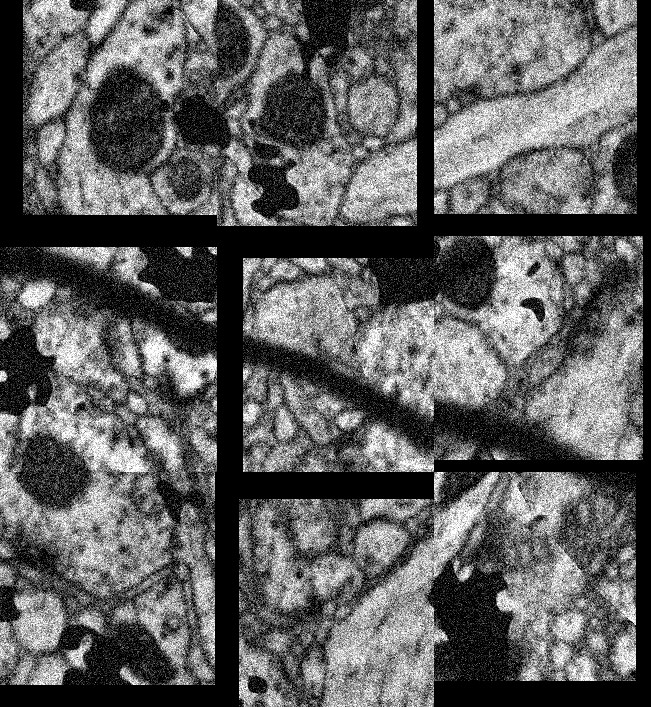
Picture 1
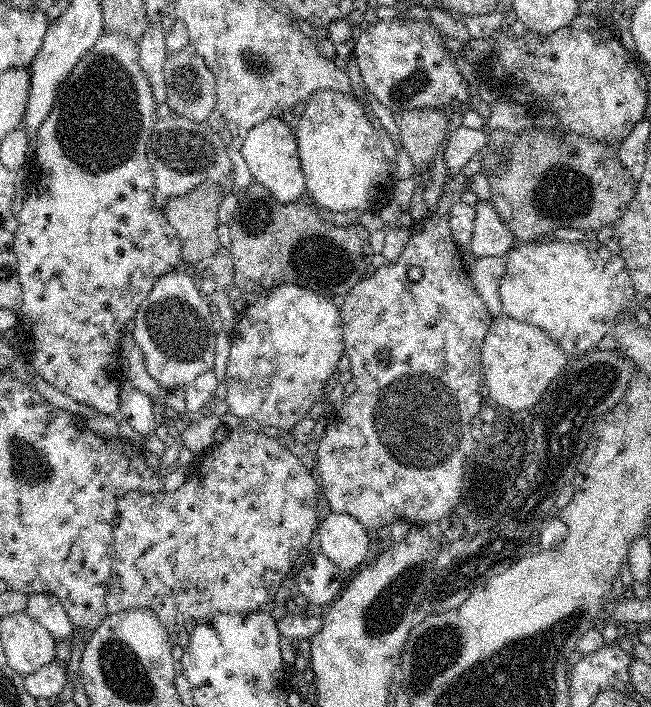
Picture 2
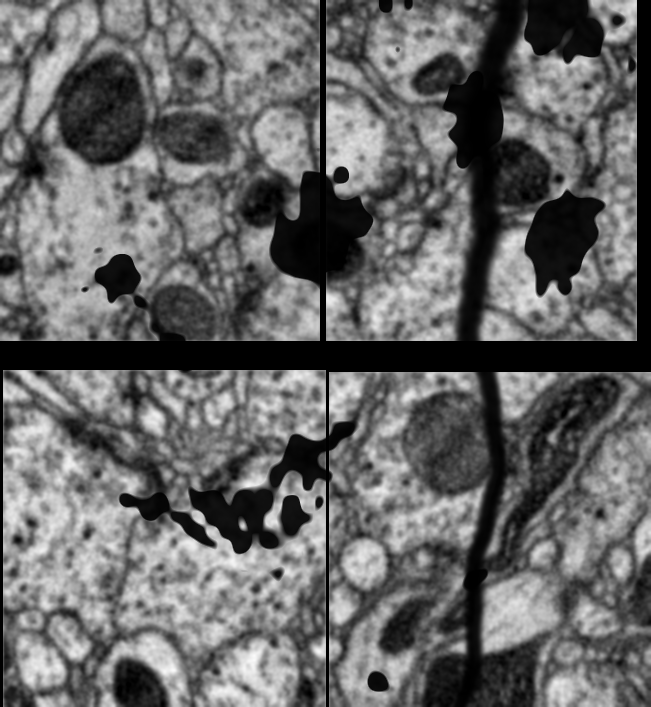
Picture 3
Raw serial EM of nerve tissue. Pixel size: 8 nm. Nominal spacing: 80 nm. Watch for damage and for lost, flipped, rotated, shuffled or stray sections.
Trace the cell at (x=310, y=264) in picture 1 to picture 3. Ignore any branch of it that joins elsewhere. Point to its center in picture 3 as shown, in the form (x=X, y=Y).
(x=281, y=133)

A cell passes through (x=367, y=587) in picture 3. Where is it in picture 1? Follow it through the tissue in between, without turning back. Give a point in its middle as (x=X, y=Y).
(x=379, y=544)

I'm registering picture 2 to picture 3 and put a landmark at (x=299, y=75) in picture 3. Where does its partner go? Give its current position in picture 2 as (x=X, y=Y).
(x=289, y=86)

